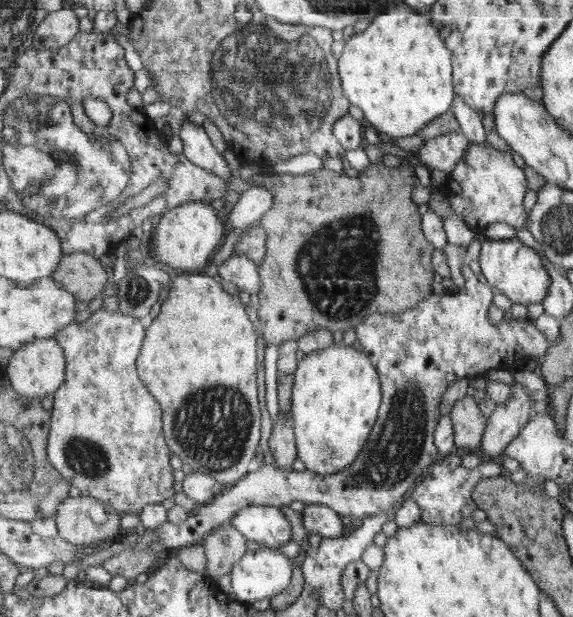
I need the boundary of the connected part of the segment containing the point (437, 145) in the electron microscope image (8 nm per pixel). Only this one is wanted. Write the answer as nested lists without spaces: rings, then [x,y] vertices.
[[[462,131],[440,135],[420,146],[420,160],[430,170],[450,175],[472,144]]]

